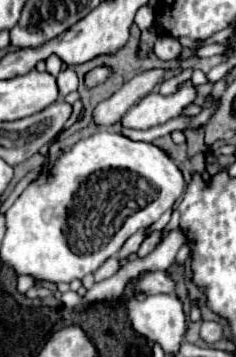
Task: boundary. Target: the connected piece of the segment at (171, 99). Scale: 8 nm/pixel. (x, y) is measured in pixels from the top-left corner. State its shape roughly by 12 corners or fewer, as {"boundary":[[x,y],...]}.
{"boundary":[[185,81],[171,95],[149,93],[125,113],[129,129],[181,117],[197,99]]}

